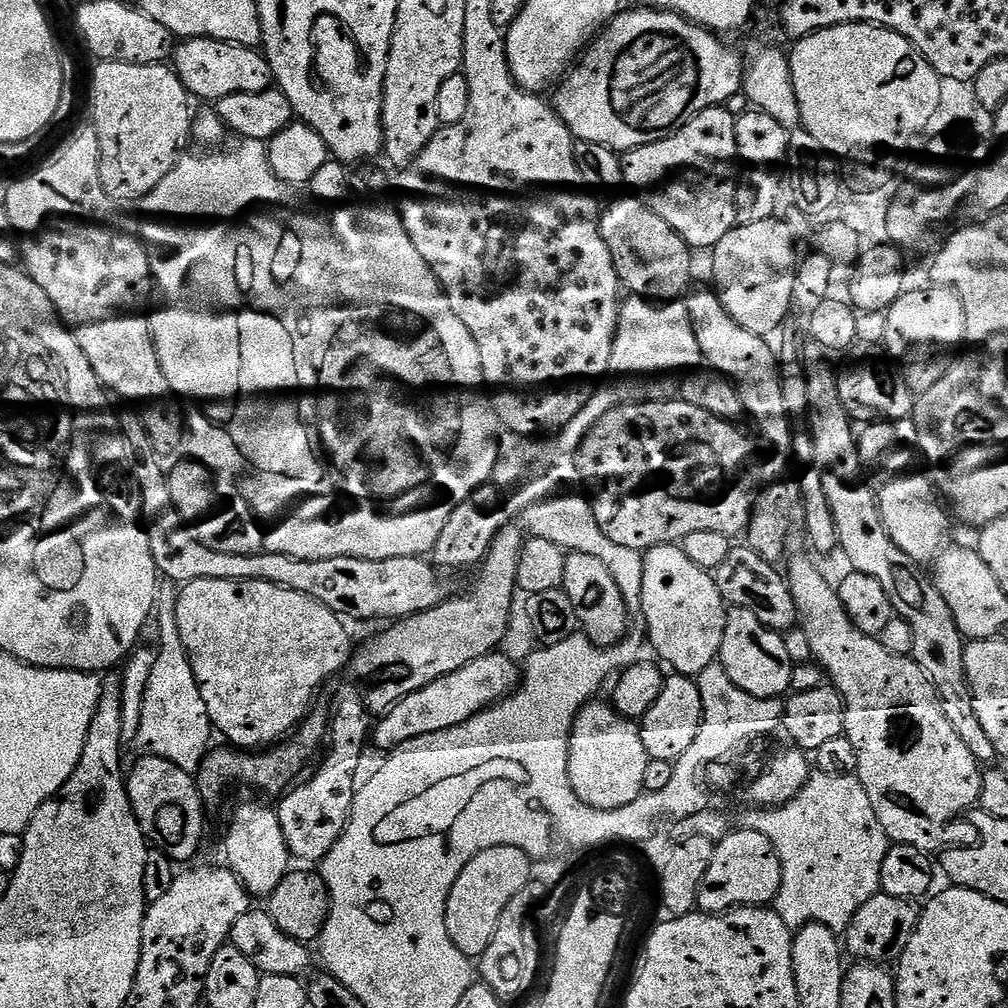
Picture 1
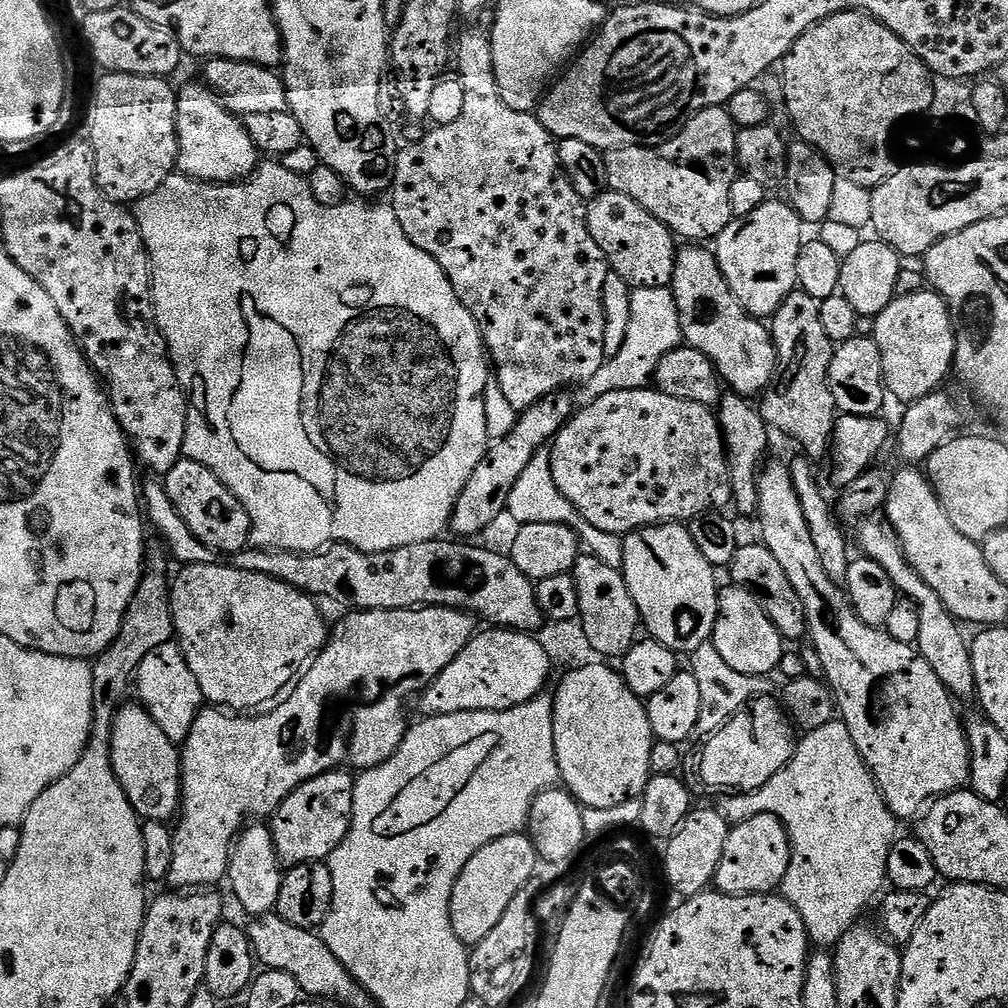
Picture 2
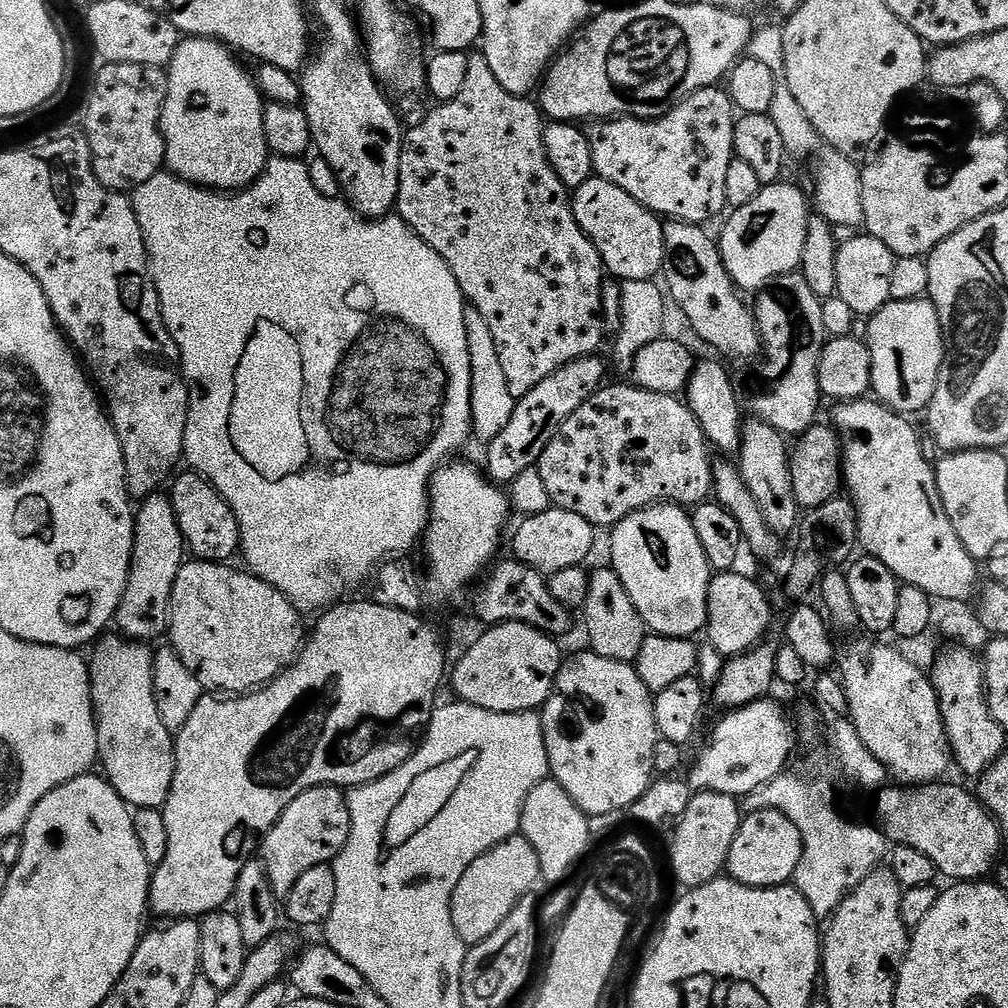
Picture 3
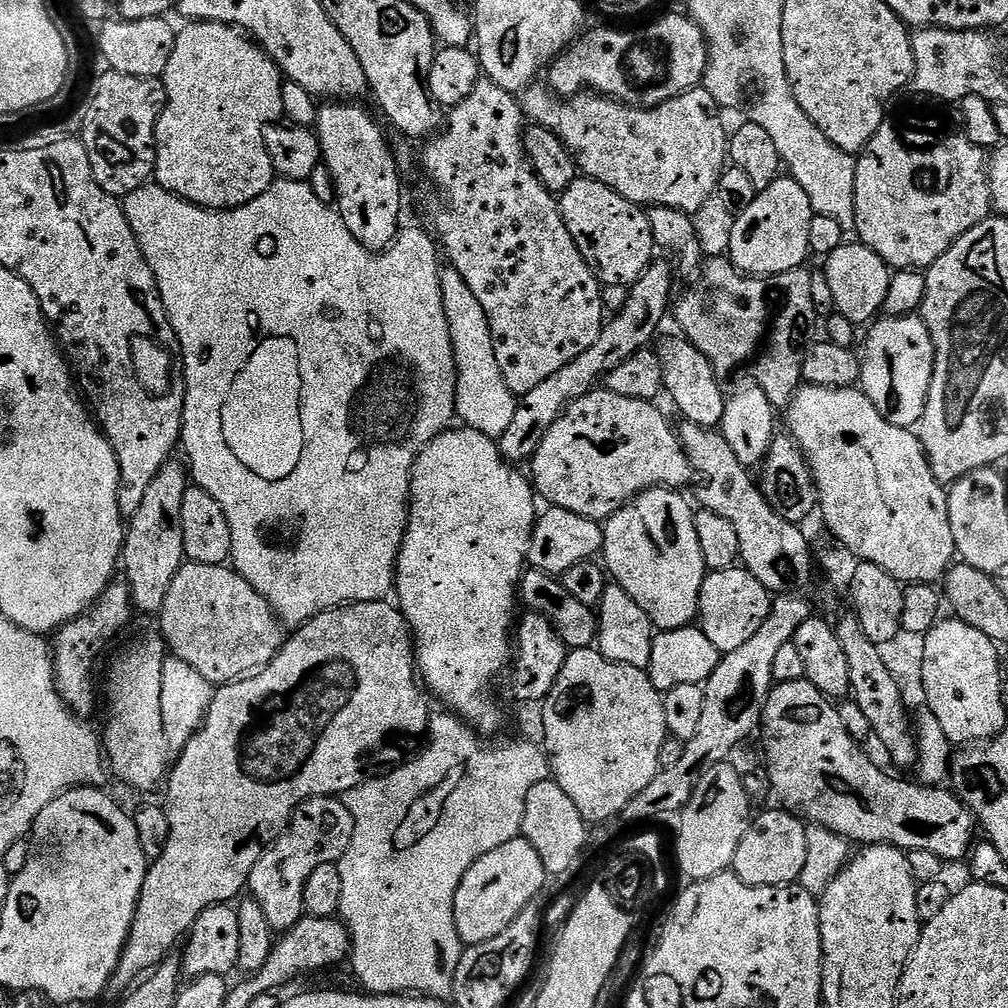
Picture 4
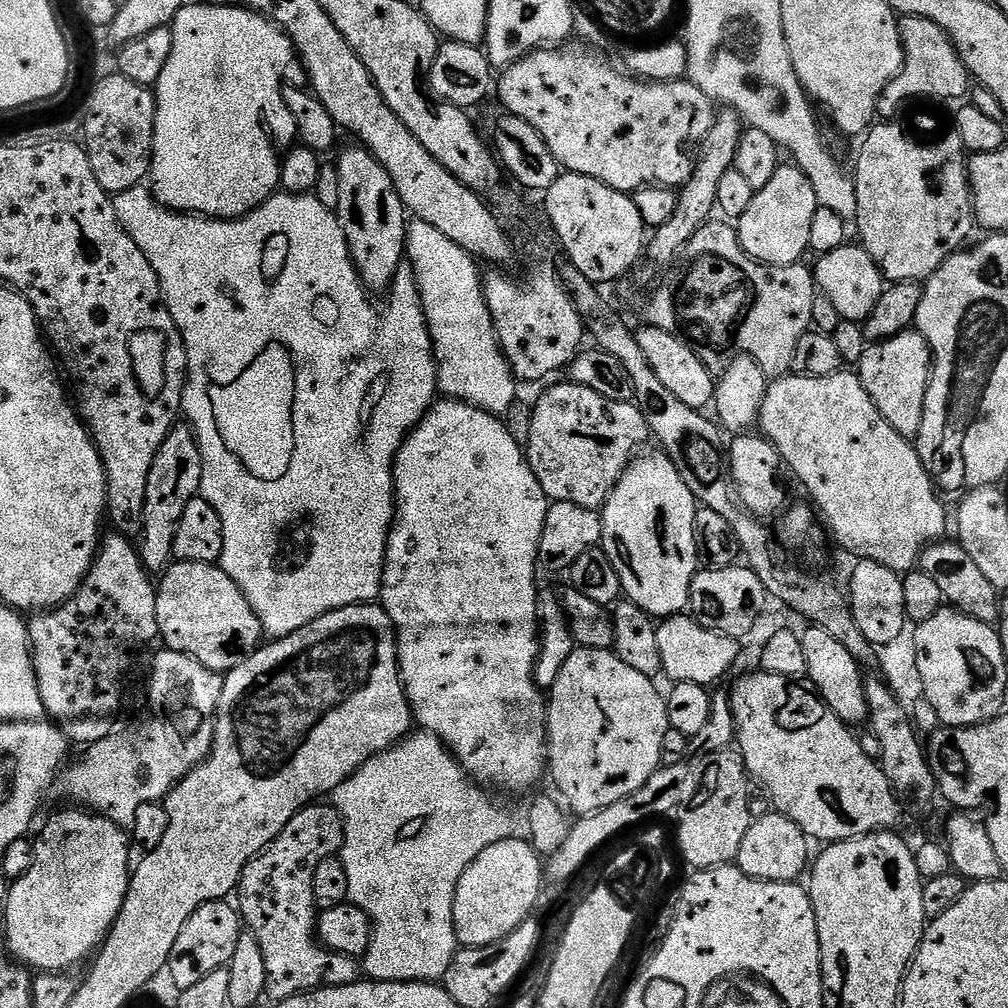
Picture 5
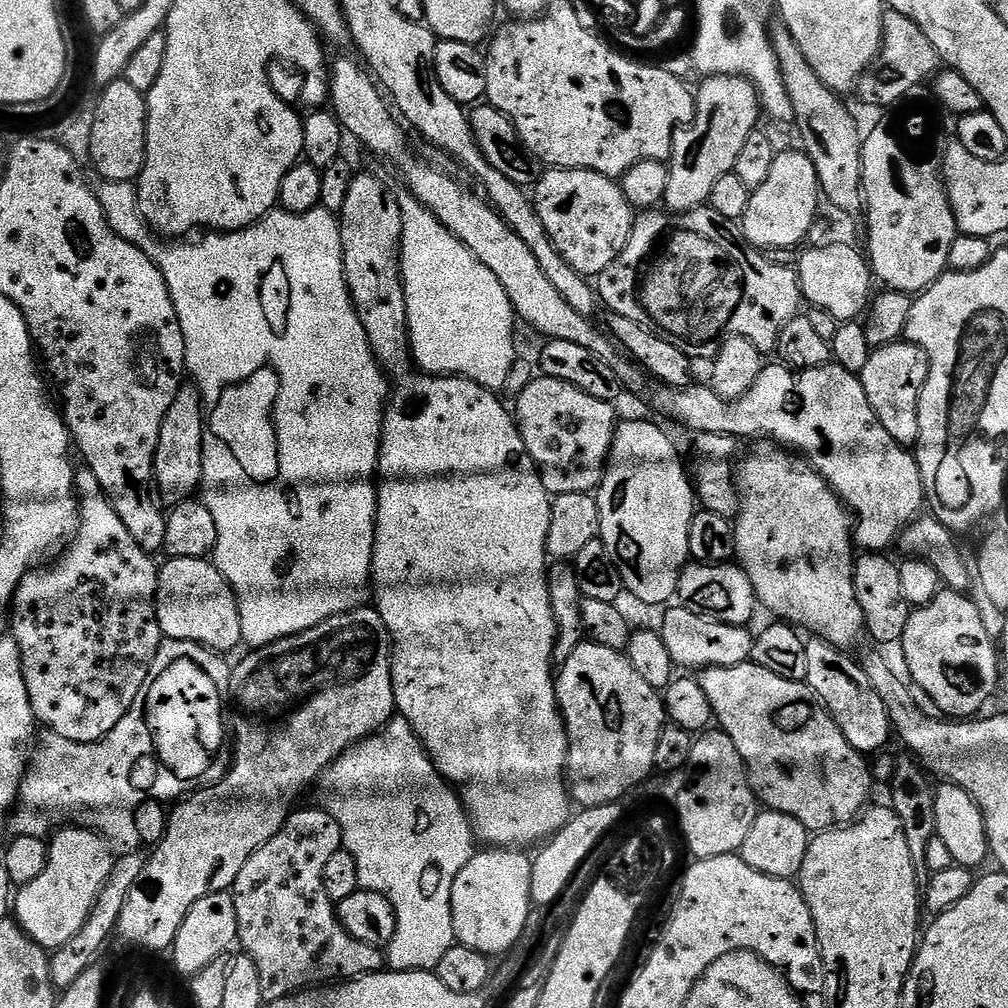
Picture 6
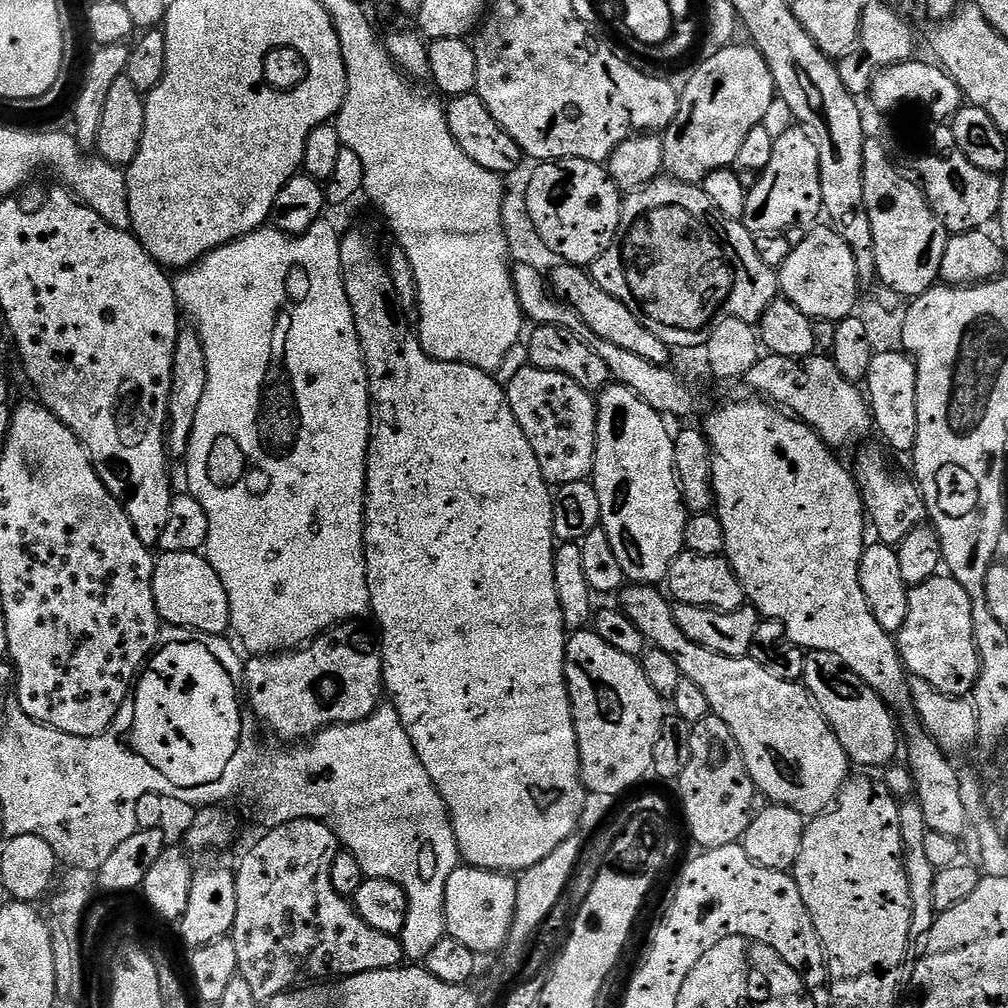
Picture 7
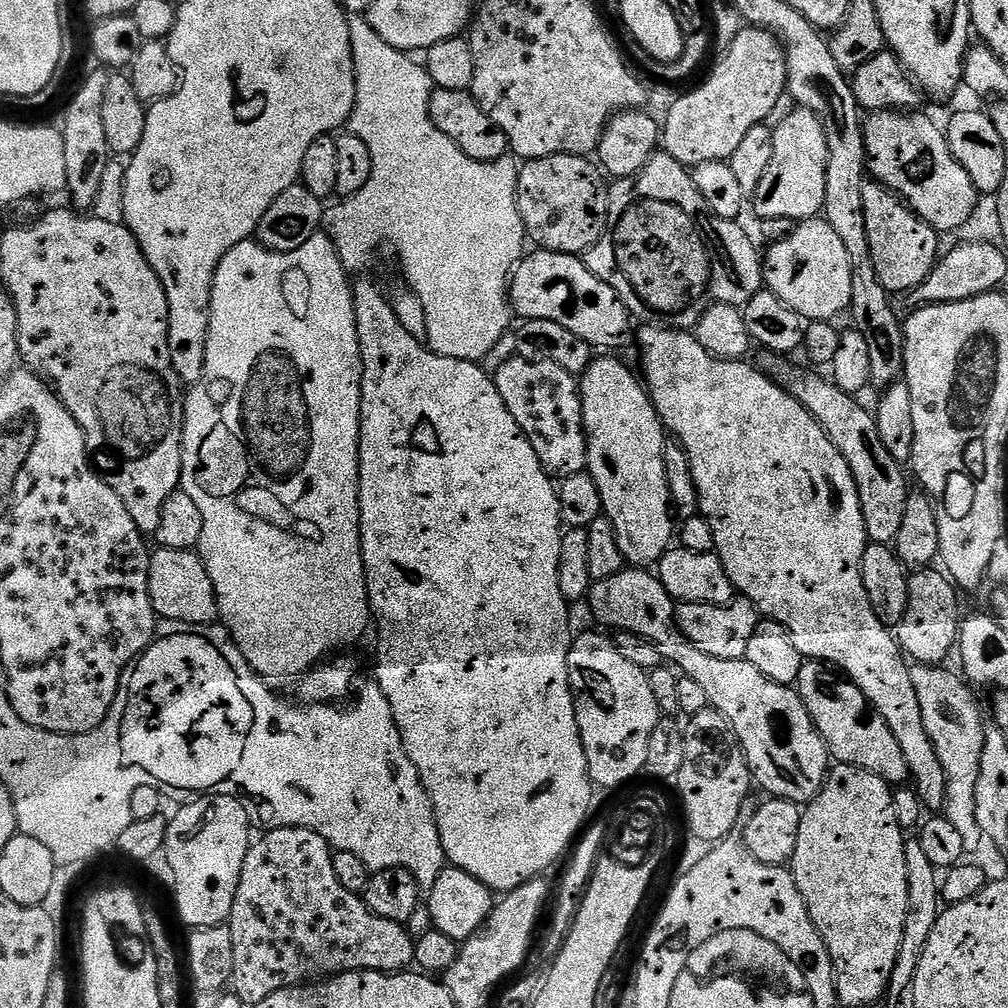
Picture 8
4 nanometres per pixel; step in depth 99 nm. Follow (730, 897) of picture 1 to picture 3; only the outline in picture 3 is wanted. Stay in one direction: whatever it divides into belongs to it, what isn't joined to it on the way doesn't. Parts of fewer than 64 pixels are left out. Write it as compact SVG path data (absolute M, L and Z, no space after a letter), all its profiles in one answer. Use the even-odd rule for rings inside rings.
M773 808L748 812L741 819L734 846L730 846L726 872L731 879L751 888L776 888L795 877L798 862L802 862L803 849L802 834L798 834L798 826L794 826L786 814Z

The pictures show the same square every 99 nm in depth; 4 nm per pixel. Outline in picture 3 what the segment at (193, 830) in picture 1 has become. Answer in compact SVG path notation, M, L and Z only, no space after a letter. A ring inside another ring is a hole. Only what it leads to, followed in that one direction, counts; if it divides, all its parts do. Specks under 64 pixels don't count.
M105 634L96 641L91 652L88 677L92 680L92 709L96 712L99 767L104 767L103 775L133 809L163 809L166 798L170 798L170 786L174 782L176 741L166 722L162 722L162 714L158 714L158 702L154 694L156 652L153 645L119 634Z

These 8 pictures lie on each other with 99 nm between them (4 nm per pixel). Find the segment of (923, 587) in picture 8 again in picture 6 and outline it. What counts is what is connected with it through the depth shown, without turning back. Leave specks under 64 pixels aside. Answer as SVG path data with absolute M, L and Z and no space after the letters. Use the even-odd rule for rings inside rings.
M942 590L929 604L913 607L908 614L904 631L904 648L911 683L922 686L930 698L940 707L941 713L948 718L972 718L976 712L996 692L1000 680L1002 661L998 655L998 644L984 625L980 608L971 600L971 595L951 590Z

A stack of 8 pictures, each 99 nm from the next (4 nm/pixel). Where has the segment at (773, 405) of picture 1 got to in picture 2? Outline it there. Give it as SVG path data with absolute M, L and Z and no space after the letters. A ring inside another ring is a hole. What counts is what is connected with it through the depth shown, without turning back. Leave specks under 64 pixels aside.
M684 246L677 251L670 285L678 306L680 335L689 348L697 348L716 368L725 385L745 398L759 397L773 383L777 355L773 335L734 298L715 255L704 246Z

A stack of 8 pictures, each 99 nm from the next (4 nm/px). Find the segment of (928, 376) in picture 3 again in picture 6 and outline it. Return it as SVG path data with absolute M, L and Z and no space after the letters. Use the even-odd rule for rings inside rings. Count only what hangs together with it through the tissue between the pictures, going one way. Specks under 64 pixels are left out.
M895 342L884 347L877 347L872 353L870 362L866 362L866 370L859 374L862 386L866 390L866 398L882 426L886 426L886 434L894 438L902 447L911 449L918 442L918 402L928 377L928 356L916 344Z

